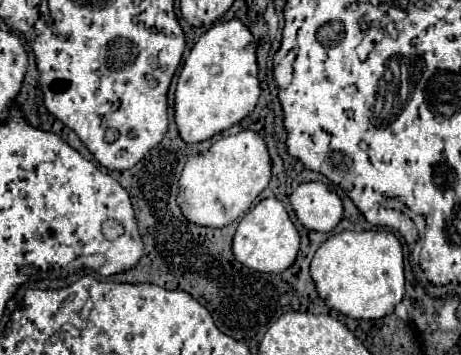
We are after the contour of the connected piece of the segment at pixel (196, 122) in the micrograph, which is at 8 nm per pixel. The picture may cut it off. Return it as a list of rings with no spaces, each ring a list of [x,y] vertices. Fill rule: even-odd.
[[[239,21],[215,23],[193,45],[177,79],[175,89],[175,123],[185,143],[199,143],[227,131],[247,117],[259,99],[257,55],[251,31]]]

